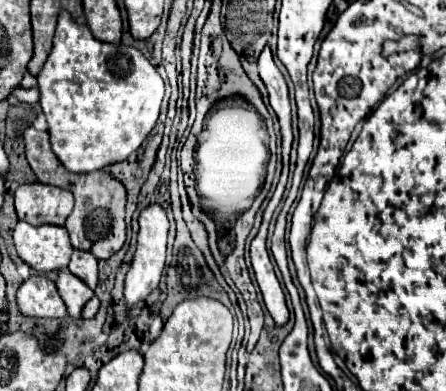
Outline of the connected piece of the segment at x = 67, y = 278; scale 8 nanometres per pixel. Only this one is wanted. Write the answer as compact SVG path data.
M62 270L58 274L56 288L68 308L68 316L74 320L82 318L82 308L94 296L94 292L90 292L90 288L86 288L86 284L82 284L76 276L70 276L70 272L66 272L66 270Z

